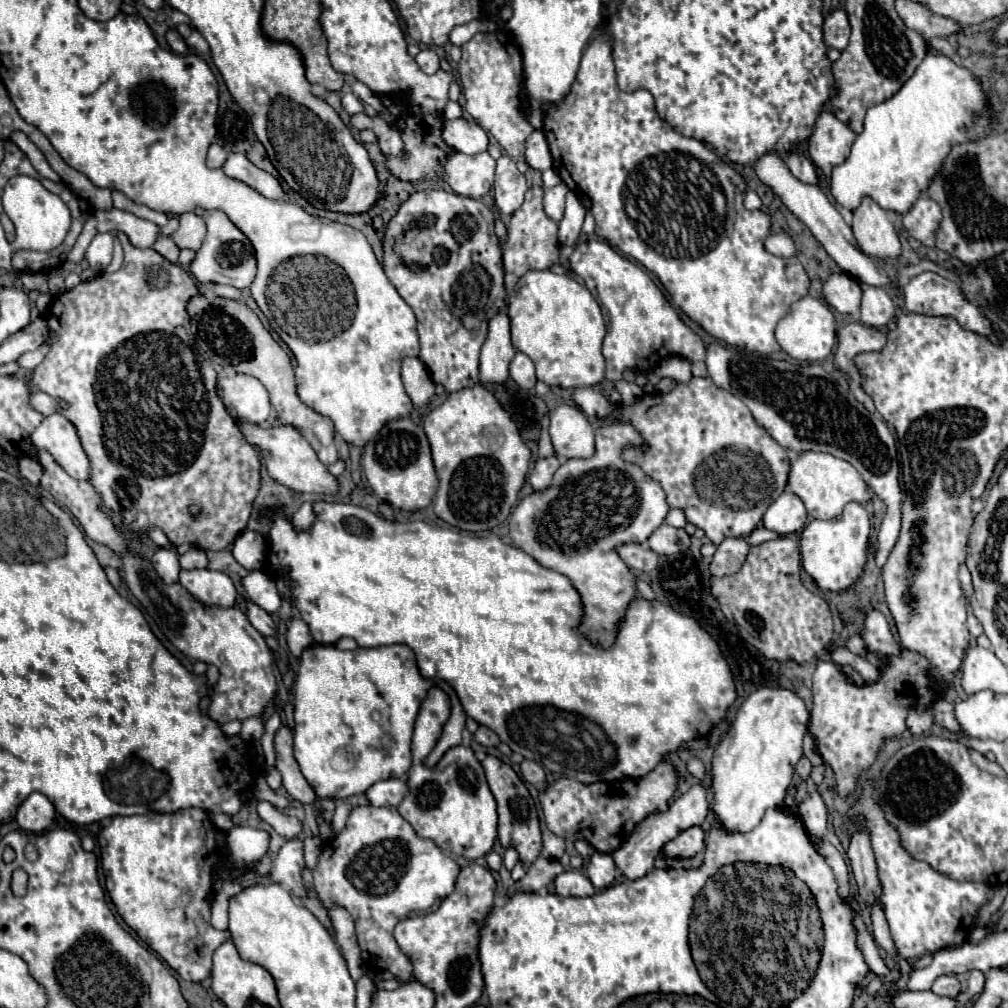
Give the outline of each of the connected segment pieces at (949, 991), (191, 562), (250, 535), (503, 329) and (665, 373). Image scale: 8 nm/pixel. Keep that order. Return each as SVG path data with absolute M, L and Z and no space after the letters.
M941 975L935 979L931 991L943 997L957 997L959 995L959 981L955 975Z
M193 547L179 557L179 563L183 569L201 569L201 567L207 567L207 557L205 557L203 549Z
M243 531L235 539L233 547L233 557L249 571L261 569L265 561L265 551L267 551L267 537L257 533L257 531Z
M503 309L489 319L487 339L481 347L481 383L503 383L509 377L509 363L515 353L509 333L509 315Z
M667 357L667 361L661 361L661 365L655 369L659 377L671 377L677 383L687 383L691 375L691 363L683 357Z

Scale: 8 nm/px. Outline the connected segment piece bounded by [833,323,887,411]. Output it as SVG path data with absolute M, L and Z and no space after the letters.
M849 323L845 327L841 327L837 331L837 351L835 351L835 369L841 369L841 373L847 375L847 383L851 393L855 395L855 399L859 403L863 403L869 411L875 411L875 405L871 401L871 397L867 393L863 393L861 389L861 377L855 369L853 357L865 351L881 351L885 345L885 333L875 329L875 327L867 327L861 323Z

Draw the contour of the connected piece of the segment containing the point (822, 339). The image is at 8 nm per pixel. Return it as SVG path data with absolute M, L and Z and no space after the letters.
M803 297L799 299L787 317L783 317L775 329L775 337L783 351L787 351L793 359L799 361L823 361L827 355L831 355L835 345L835 317L831 309L815 297Z

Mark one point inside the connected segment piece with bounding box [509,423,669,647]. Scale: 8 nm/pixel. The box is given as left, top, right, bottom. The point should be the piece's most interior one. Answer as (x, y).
(593, 504)

